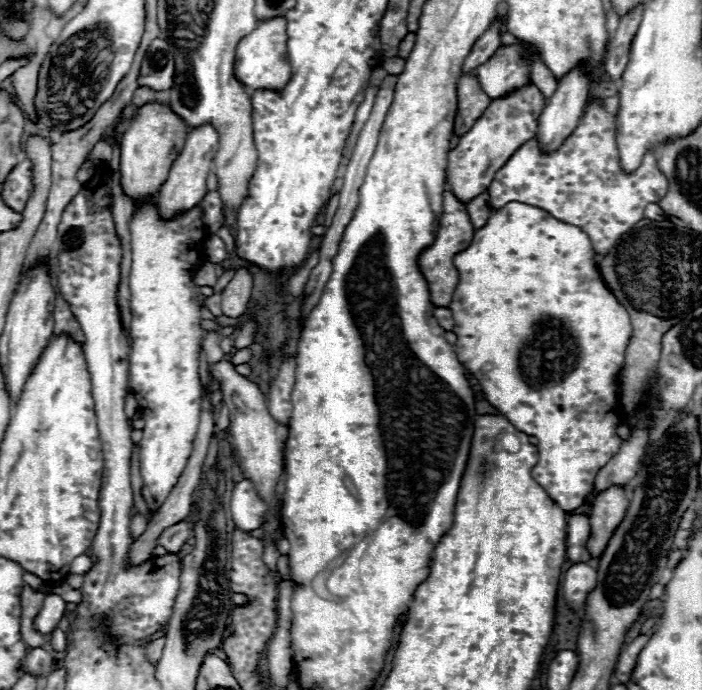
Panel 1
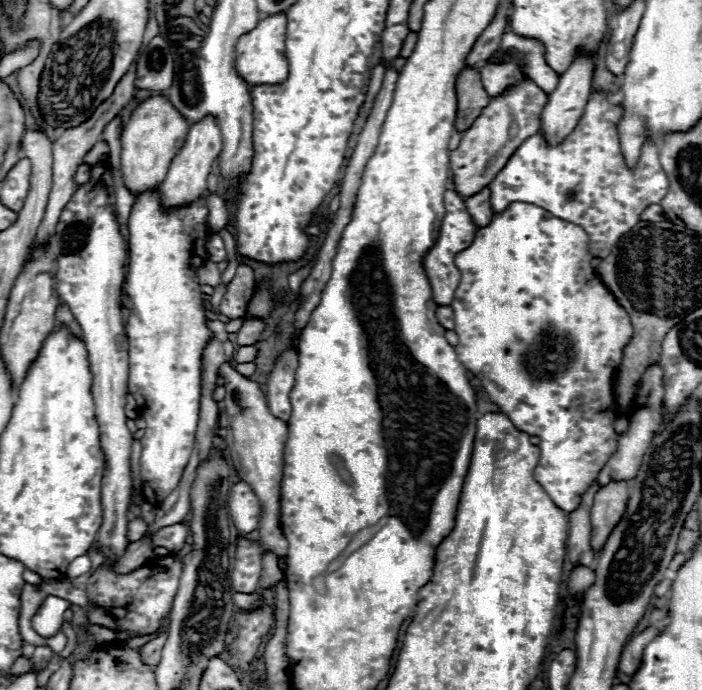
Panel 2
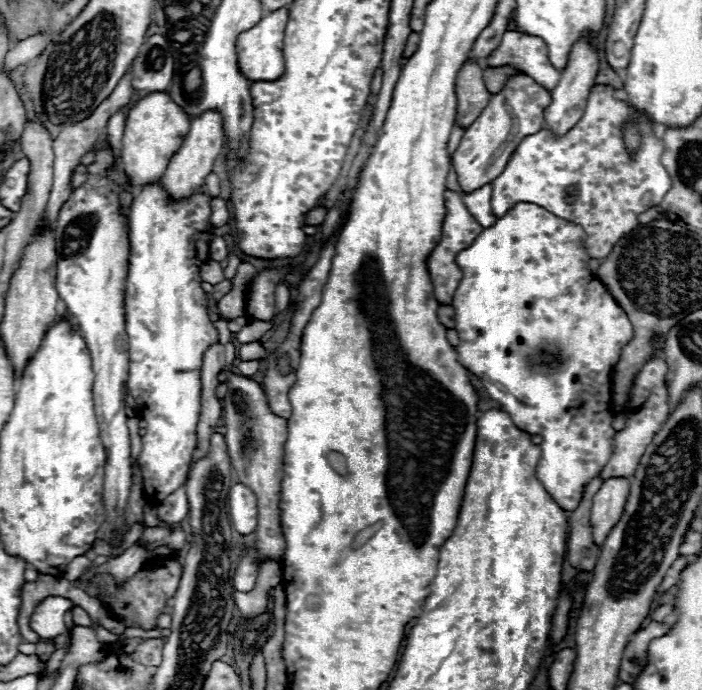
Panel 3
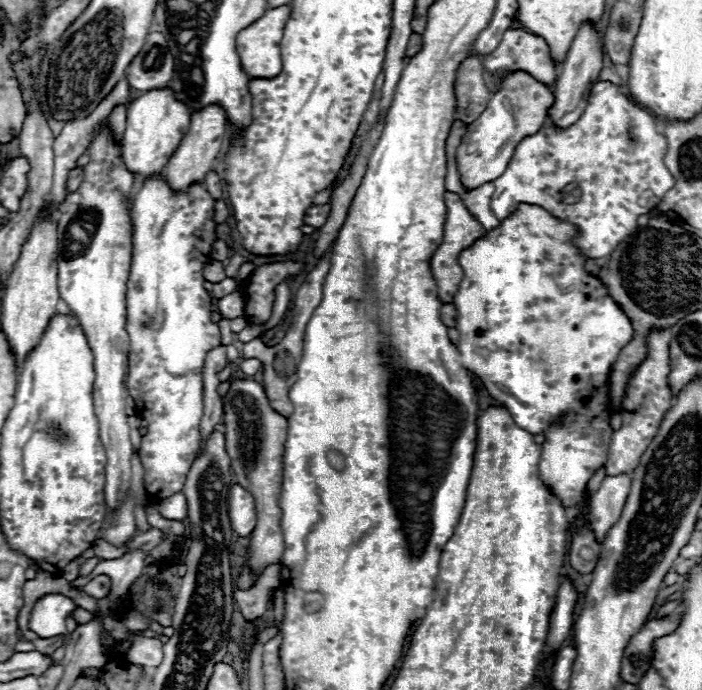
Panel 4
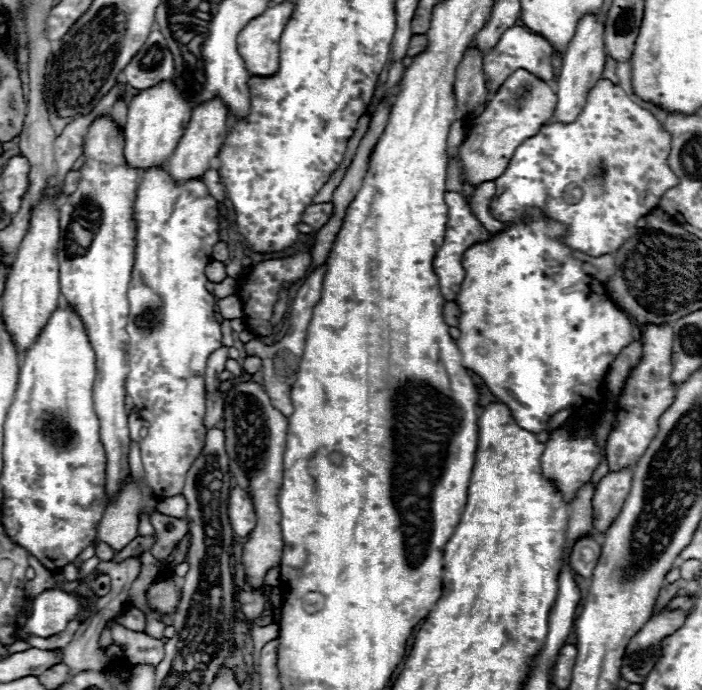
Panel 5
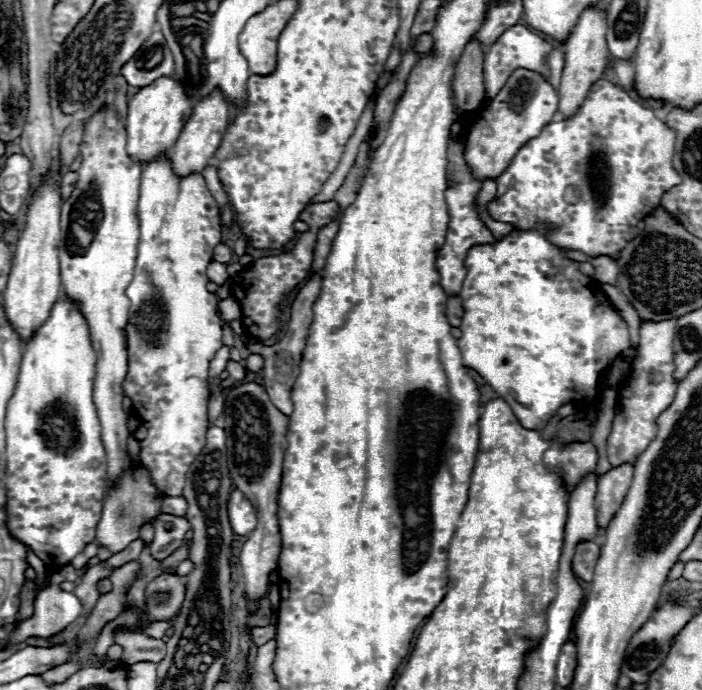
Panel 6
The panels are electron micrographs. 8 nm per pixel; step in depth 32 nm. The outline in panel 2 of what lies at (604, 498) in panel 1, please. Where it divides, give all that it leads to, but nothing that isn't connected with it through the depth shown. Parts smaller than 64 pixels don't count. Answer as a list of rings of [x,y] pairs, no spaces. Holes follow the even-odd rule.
[[[610,482],[602,486],[596,496],[594,496],[594,506],[592,506],[592,548],[600,550],[612,528],[622,520],[624,510],[628,504],[628,482]]]

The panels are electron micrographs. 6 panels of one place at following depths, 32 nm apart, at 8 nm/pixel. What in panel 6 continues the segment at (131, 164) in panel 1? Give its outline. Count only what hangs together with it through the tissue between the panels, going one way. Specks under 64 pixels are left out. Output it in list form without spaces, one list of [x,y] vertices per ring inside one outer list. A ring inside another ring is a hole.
[[[160,76],[154,84],[140,88],[128,102],[128,116],[126,116],[126,136],[128,144],[126,150],[130,156],[140,158],[142,162],[152,160],[160,152],[170,154],[174,142],[178,140],[182,126],[192,114],[192,98],[186,96],[182,84],[172,76]]]

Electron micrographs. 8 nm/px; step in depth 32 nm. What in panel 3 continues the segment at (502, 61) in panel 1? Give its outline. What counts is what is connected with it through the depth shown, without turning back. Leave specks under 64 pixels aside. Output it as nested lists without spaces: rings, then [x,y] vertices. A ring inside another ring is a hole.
[[[506,66],[506,68],[486,68],[484,70],[484,84],[486,84],[490,94],[496,94],[496,92],[502,90],[508,76],[514,76],[514,74],[518,74],[518,72],[510,66]]]

